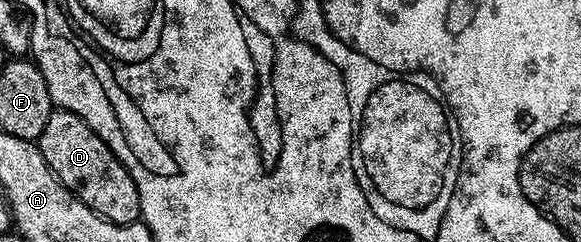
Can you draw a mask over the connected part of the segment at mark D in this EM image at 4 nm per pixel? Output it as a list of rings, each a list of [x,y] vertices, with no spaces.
[[[55,110],[48,118],[48,126],[37,140],[38,149],[44,154],[44,162],[56,174],[58,181],[69,190],[73,196],[80,198],[97,214],[114,224],[133,224],[141,217],[140,194],[136,190],[136,182],[128,174],[126,167],[112,154],[110,147],[87,126],[80,117],[65,110]]]

